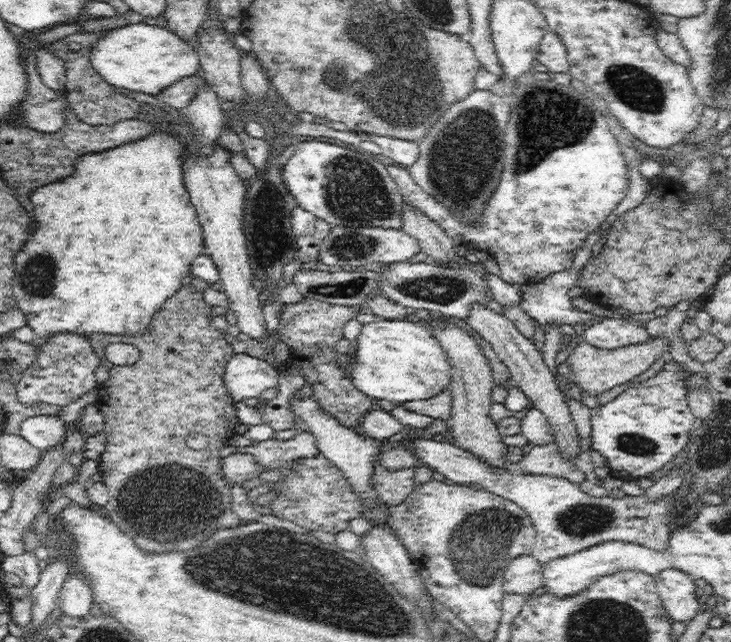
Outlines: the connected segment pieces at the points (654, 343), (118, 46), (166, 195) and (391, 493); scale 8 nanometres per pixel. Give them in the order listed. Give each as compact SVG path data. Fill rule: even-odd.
M650 336L635 345L619 346L613 349L598 348L584 340L579 340L567 359L571 369L570 382L577 384L582 393L597 396L646 372L664 352L668 353L669 350L670 340L666 337Z
M144 22L107 32L92 48L90 60L108 84L152 97L160 95L178 80L195 75L200 64L199 54L186 40L166 26L161 28Z
M154 130L142 140L134 140L134 142L128 142L128 144L122 144L122 146L110 148L104 152L84 154L76 160L74 174L40 186L30 194L34 210L32 214L37 220L36 232L33 231L32 238L27 241L27 244L24 244L24 247L20 248L20 252L14 258L16 270L14 270L11 287L17 308L26 316L27 325L34 331L34 342L37 345L44 343L56 332L71 332L84 337L89 337L94 332L116 335L129 334L130 336L132 334L134 336L146 334L154 314L160 312L162 306L166 304L166 300L180 290L184 274L191 268L193 260L202 254L205 246L197 210L191 203L190 195L183 183L183 162L181 160L183 159L182 152L186 146L181 145L182 138L176 140L174 136L175 134L171 134L171 132Z
M380 458L374 462L372 470L372 488L375 492L378 505L392 507L402 504L415 488L415 473L417 467L404 470L387 470Z

